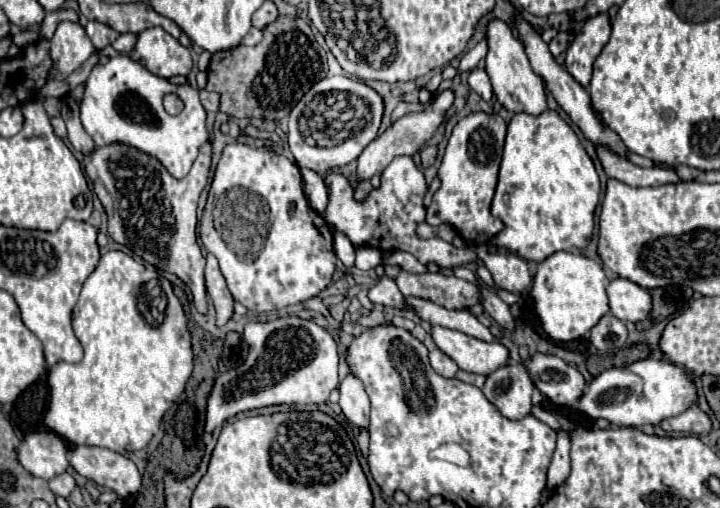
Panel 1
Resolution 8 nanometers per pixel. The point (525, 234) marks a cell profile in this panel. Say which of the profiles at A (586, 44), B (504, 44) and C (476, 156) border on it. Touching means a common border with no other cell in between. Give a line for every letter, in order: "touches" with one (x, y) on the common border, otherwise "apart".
A: apart
B: touches (532, 114)
C: touches (491, 203)

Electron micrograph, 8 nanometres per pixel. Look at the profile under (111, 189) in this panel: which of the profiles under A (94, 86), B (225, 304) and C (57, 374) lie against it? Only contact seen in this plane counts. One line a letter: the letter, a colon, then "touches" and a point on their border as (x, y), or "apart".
A: touches (156, 158)
B: touches (204, 278)
C: touches (145, 263)

